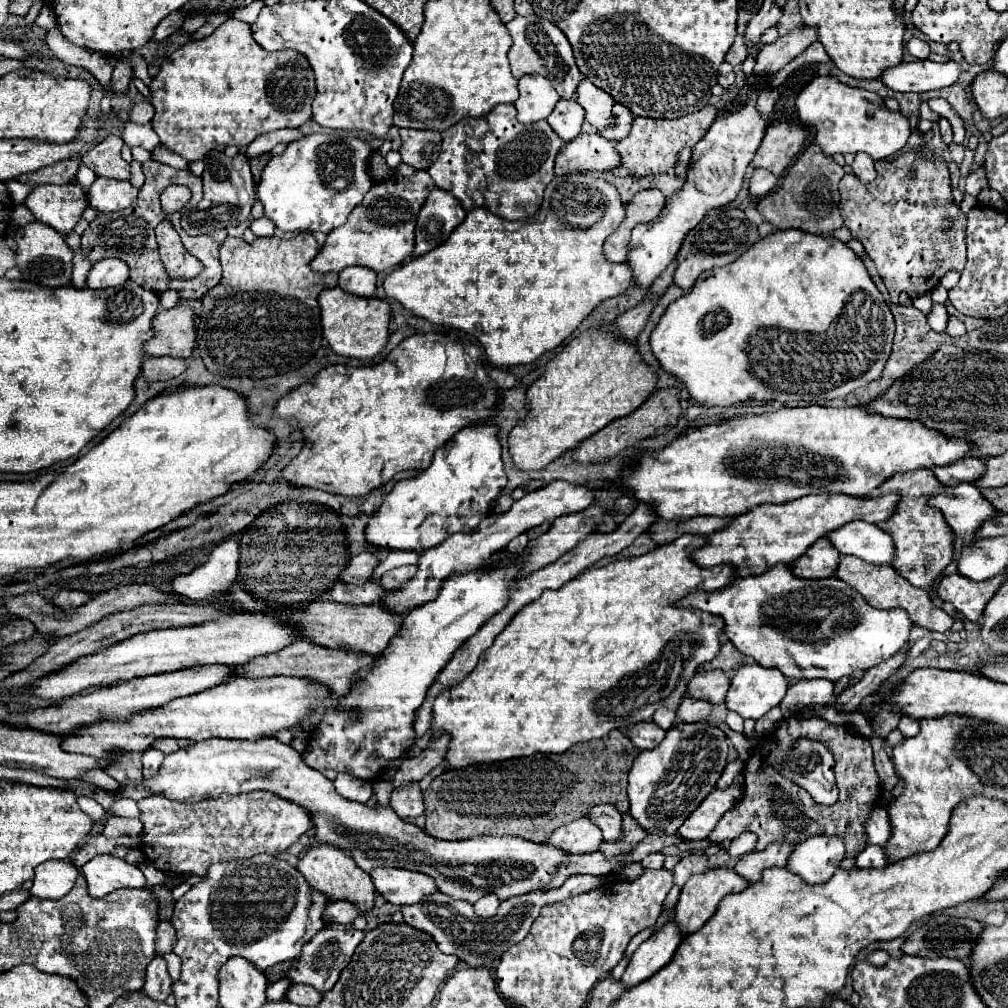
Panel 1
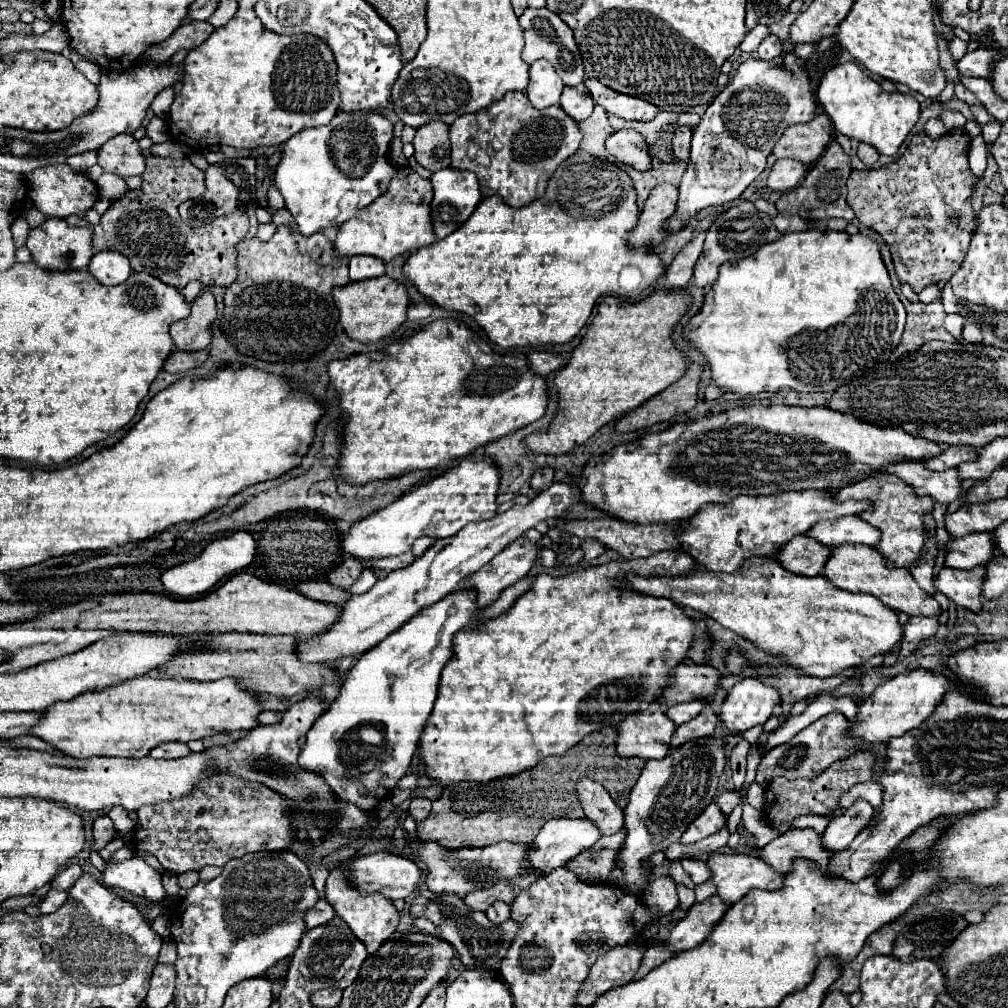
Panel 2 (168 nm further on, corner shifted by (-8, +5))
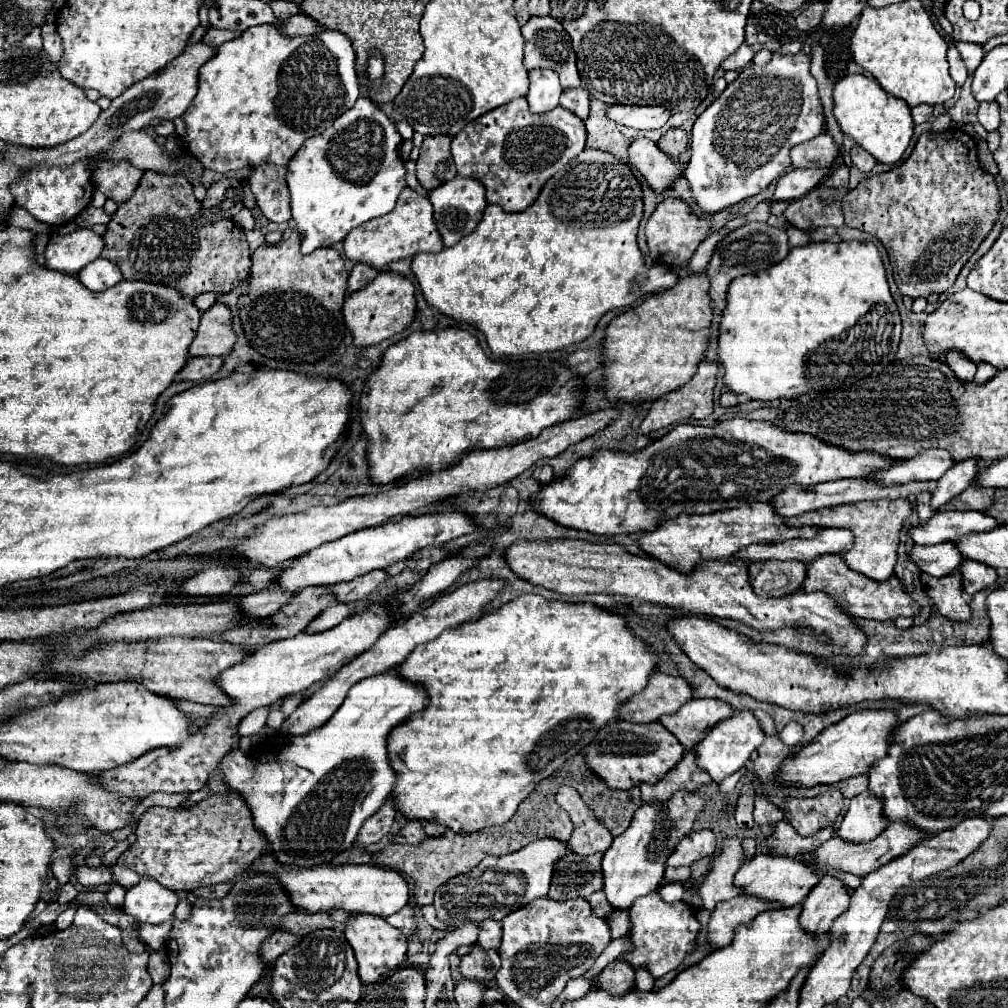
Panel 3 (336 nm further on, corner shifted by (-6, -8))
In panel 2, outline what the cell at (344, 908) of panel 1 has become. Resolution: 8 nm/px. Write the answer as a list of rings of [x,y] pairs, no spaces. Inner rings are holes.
[[[320,898],[320,900],[316,902],[316,906],[310,908],[310,910],[304,914],[304,924],[306,924],[306,928],[310,930],[310,928],[316,928],[316,926],[320,926],[320,924],[326,924],[328,920],[332,920],[334,914],[336,914],[334,908],[330,908],[330,904],[328,904],[324,898]]]

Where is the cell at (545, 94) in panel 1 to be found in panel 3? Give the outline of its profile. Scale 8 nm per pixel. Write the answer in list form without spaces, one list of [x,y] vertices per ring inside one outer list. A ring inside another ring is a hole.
[[[532,69],[530,71],[530,91],[526,95],[530,111],[540,115],[558,107],[558,99],[562,95],[562,87],[558,83],[558,75],[550,69]]]

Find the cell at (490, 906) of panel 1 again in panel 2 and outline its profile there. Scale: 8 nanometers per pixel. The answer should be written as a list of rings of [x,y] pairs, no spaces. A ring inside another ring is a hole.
[[[494,902],[494,904],[486,910],[486,916],[488,916],[490,922],[502,924],[504,920],[510,918],[510,904],[506,904],[506,902]]]

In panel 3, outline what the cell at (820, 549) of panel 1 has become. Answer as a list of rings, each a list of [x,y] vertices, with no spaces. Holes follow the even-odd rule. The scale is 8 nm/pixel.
[[[756,561],[750,563],[752,587],[760,597],[784,597],[798,589],[806,579],[802,561]]]

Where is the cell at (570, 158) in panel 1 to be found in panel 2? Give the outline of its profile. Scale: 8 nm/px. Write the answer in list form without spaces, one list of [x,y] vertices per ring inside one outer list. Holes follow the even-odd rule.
[[[624,128],[624,130],[618,130],[616,134],[612,134],[606,140],[606,148],[616,158],[616,162],[628,164],[636,170],[650,170],[650,166],[652,166],[648,142],[634,128]]]

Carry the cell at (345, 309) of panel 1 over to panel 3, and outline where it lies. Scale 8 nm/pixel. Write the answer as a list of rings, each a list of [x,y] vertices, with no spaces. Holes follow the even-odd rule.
[[[382,271],[366,289],[350,293],[342,307],[344,323],[350,329],[356,347],[376,345],[396,333],[402,333],[412,323],[414,311],[416,311],[416,297],[412,281],[390,271]]]

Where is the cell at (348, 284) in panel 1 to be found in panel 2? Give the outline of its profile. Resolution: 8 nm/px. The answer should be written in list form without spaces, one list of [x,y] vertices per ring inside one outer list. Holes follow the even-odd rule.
[[[354,256],[350,258],[350,280],[368,280],[384,274],[384,262],[374,256]]]

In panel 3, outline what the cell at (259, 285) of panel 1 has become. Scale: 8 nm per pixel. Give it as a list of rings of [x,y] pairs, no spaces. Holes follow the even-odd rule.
[[[286,229],[282,241],[278,241],[276,245],[258,247],[252,253],[250,283],[246,285],[242,297],[238,299],[238,317],[252,349],[276,361],[316,363],[326,351],[332,351],[344,339],[346,327],[340,309],[346,299],[346,281],[348,281],[348,271],[344,267],[344,259],[340,257],[340,253],[328,247],[328,249],[316,249],[312,255],[302,255],[300,237],[294,229]]]

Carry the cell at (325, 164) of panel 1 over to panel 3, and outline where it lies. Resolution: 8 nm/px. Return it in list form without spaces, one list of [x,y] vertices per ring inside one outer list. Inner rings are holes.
[[[358,97],[356,105],[342,113],[340,119],[334,121],[324,133],[314,135],[302,143],[292,161],[288,163],[286,183],[290,193],[290,209],[292,219],[296,223],[296,231],[302,239],[302,253],[312,253],[320,247],[330,247],[332,243],[342,241],[354,227],[390,213],[398,199],[398,193],[406,187],[406,169],[398,155],[400,133],[396,125],[384,115],[384,111],[366,97]]]

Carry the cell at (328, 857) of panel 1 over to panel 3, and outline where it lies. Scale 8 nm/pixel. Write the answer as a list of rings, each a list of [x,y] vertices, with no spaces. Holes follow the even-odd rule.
[[[350,913],[346,927],[344,927],[344,935],[354,949],[354,955],[358,961],[358,975],[360,975],[362,983],[376,983],[378,977],[386,975],[388,971],[392,971],[404,963],[406,935],[400,929],[388,925],[384,917],[376,917],[376,915],[368,915],[368,913],[362,913],[362,915]]]

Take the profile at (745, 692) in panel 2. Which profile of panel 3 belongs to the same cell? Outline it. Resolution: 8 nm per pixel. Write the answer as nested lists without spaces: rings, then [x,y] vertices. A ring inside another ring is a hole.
[[[750,709],[736,711],[736,717],[720,721],[720,725],[716,725],[716,729],[712,729],[712,733],[708,733],[708,737],[704,737],[704,741],[698,745],[698,763],[704,771],[708,771],[712,781],[720,783],[724,777],[742,769],[742,765],[750,759],[750,753],[762,745],[764,737],[764,729],[760,727],[756,715]]]

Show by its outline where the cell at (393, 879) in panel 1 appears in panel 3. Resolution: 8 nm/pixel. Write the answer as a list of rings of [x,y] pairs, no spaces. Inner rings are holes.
[[[320,865],[316,869],[292,869],[284,867],[274,873],[284,889],[290,893],[292,903],[308,913],[344,909],[350,913],[372,913],[388,917],[408,905],[410,889],[402,873],[384,869],[380,865],[340,865],[326,867]]]

